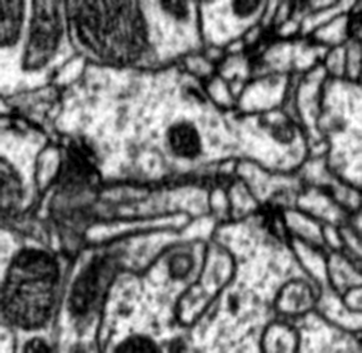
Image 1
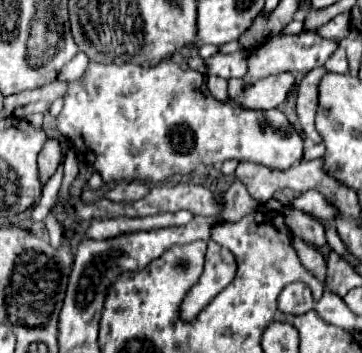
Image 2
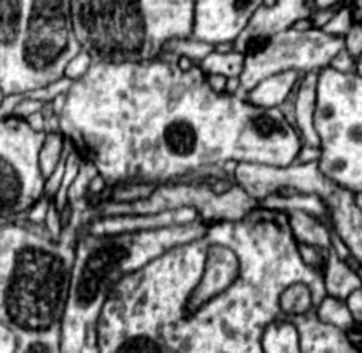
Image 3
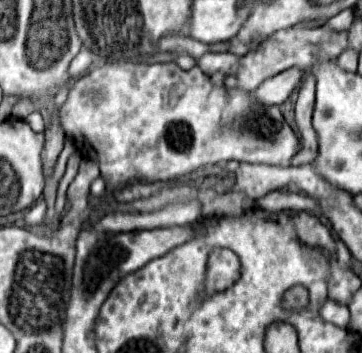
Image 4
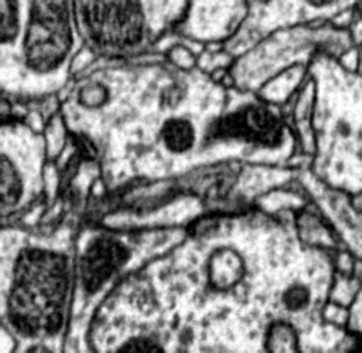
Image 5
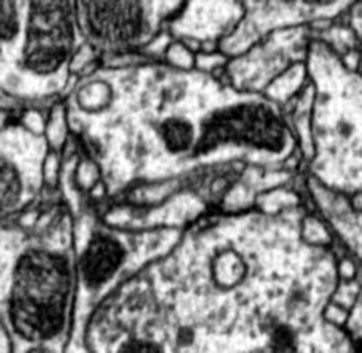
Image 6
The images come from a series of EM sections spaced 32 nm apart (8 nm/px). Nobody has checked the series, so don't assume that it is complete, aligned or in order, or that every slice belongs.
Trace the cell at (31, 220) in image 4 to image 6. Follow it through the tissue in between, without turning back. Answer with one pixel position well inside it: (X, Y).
(27, 221)

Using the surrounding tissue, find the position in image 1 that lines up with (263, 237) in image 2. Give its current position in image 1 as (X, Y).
(263, 237)

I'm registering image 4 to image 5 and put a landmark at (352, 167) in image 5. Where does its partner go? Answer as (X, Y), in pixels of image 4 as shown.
(352, 167)

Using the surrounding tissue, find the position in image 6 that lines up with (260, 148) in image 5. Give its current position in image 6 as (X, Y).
(260, 148)

